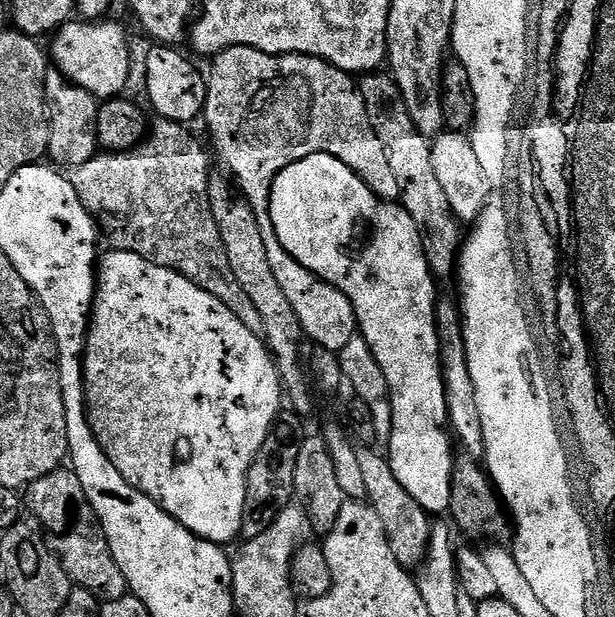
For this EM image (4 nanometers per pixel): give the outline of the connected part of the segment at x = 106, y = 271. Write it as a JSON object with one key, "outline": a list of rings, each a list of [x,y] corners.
{"outline":[[[106,250],[100,256],[97,268],[97,293],[93,296],[93,314],[89,321],[89,336],[85,339],[85,412],[89,414],[89,424],[95,441],[107,453],[111,465],[123,473],[123,477],[132,487],[137,487],[147,497],[154,499],[175,521],[184,525],[192,535],[205,539],[209,543],[226,545],[243,531],[245,516],[245,478],[253,459],[259,453],[267,433],[273,427],[283,407],[281,379],[273,356],[269,354],[264,338],[258,332],[247,329],[221,299],[204,291],[178,271],[155,265],[139,253]]]}

